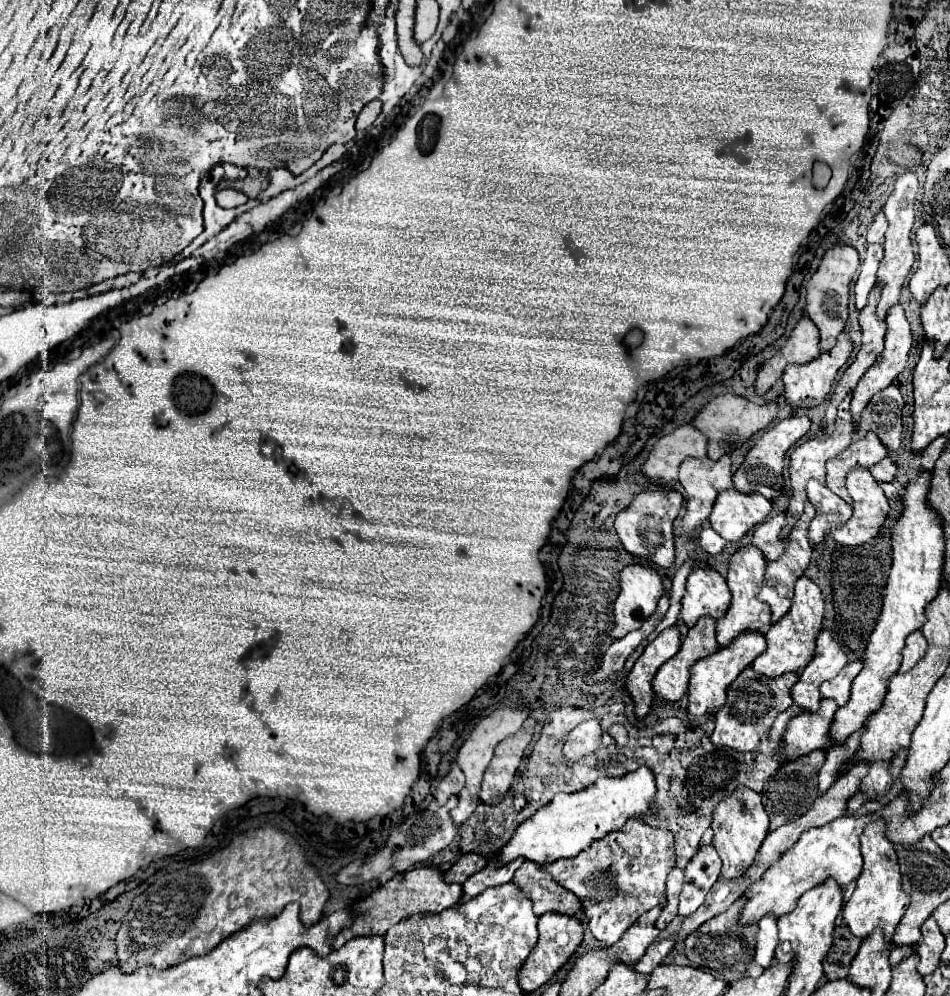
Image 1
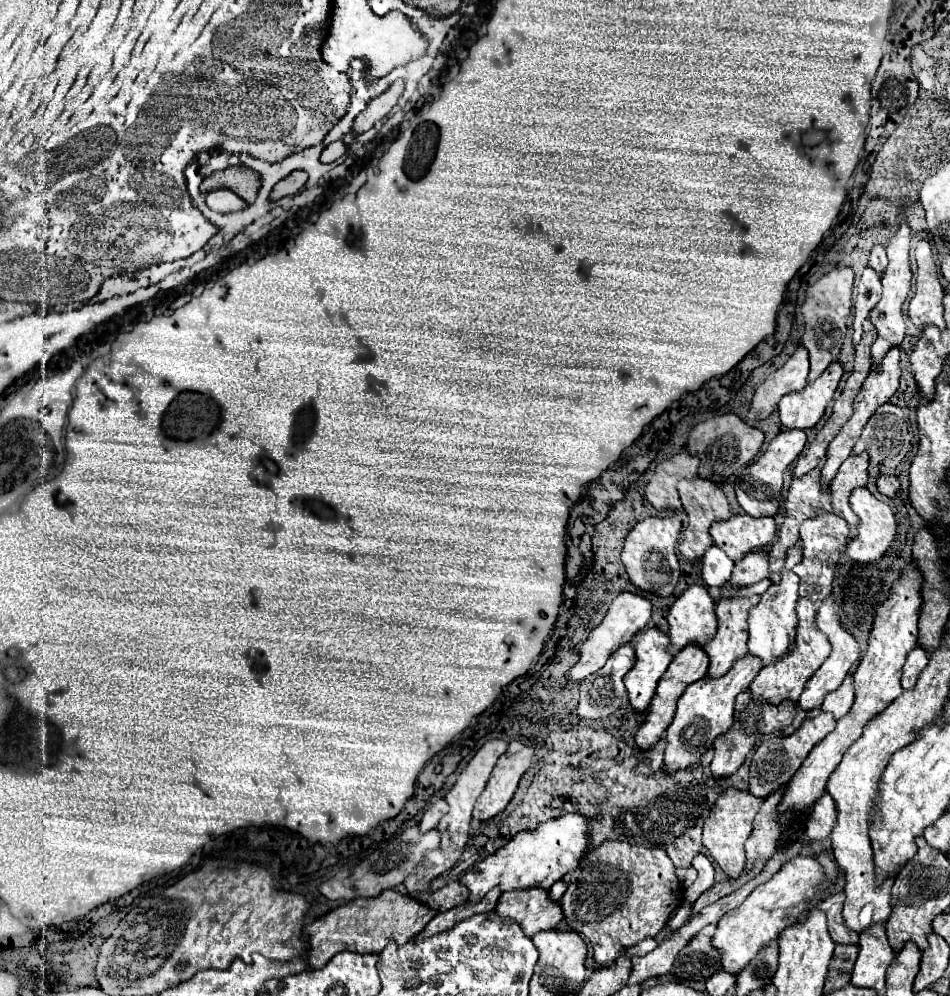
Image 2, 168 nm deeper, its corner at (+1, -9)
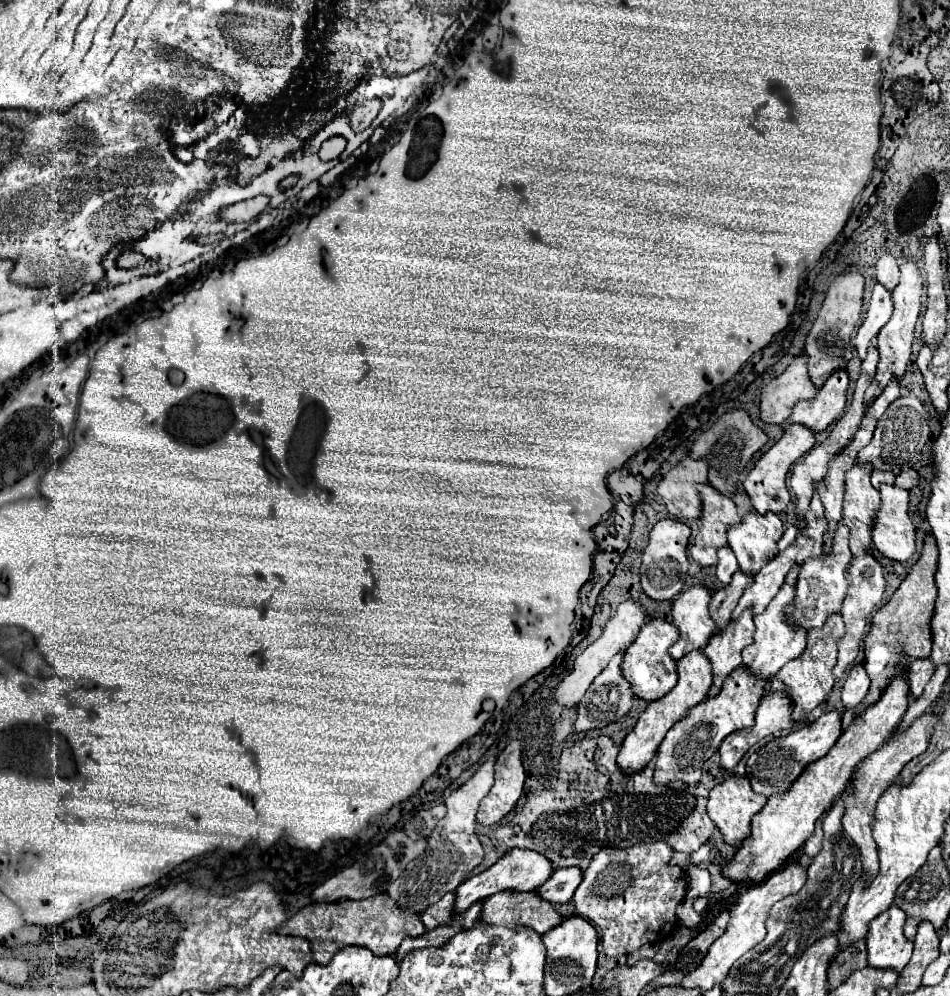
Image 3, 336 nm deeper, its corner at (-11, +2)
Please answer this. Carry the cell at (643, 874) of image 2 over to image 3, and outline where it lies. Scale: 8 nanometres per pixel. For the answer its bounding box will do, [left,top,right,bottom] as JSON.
[572,841,688,957]

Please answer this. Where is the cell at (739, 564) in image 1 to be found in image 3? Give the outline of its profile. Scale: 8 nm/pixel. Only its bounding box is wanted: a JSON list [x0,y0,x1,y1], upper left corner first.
[702,611,754,697]

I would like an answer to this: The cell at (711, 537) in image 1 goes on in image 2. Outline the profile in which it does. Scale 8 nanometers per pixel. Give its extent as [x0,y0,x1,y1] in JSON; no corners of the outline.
[702,546,734,588]

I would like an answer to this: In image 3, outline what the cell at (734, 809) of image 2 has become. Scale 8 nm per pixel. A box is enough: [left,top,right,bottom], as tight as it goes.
[708,775,766,847]

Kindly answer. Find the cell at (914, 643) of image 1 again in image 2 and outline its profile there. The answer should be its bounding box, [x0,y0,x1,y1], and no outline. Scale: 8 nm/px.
[902,646,928,688]

